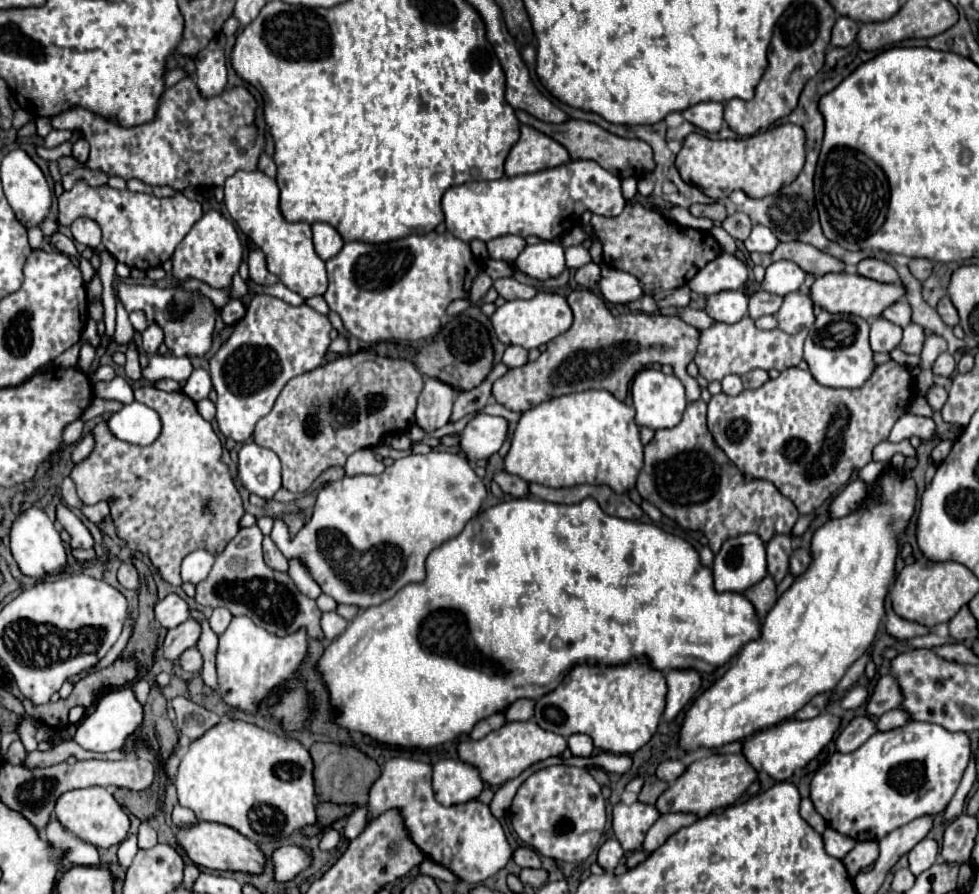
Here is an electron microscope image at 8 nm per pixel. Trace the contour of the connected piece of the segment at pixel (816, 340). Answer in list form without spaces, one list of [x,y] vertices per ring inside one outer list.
[[[825,309],[819,311],[815,331],[809,331],[805,341],[805,361],[817,383],[827,387],[861,387],[873,373],[873,351],[869,347],[869,323],[855,315],[833,315]]]

